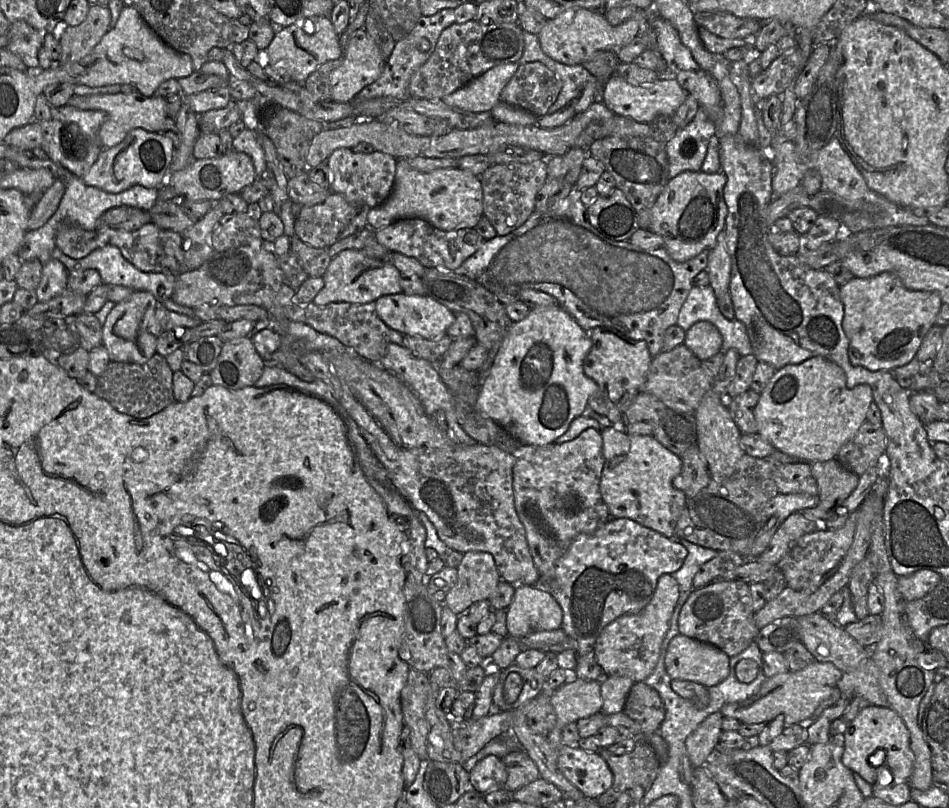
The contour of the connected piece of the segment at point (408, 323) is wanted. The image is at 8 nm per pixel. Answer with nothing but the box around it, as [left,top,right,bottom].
[375,292,455,339]

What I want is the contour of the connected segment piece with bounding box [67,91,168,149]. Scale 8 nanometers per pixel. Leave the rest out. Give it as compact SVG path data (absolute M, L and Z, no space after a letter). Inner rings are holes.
M138 91L133 93L74 95L67 105L80 110L98 110L105 113L105 121L99 129L99 138L103 149L118 145L131 130L136 128L156 133L161 130L165 119L168 117L165 98L154 95L147 98Z

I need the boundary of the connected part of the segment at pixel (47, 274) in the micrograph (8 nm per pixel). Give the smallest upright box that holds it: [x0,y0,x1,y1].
[36,259,68,302]

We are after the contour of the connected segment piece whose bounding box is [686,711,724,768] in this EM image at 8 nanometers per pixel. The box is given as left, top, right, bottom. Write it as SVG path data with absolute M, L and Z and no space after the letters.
M720 711L709 715L686 739L687 753L693 768L706 763L722 730L724 716Z

